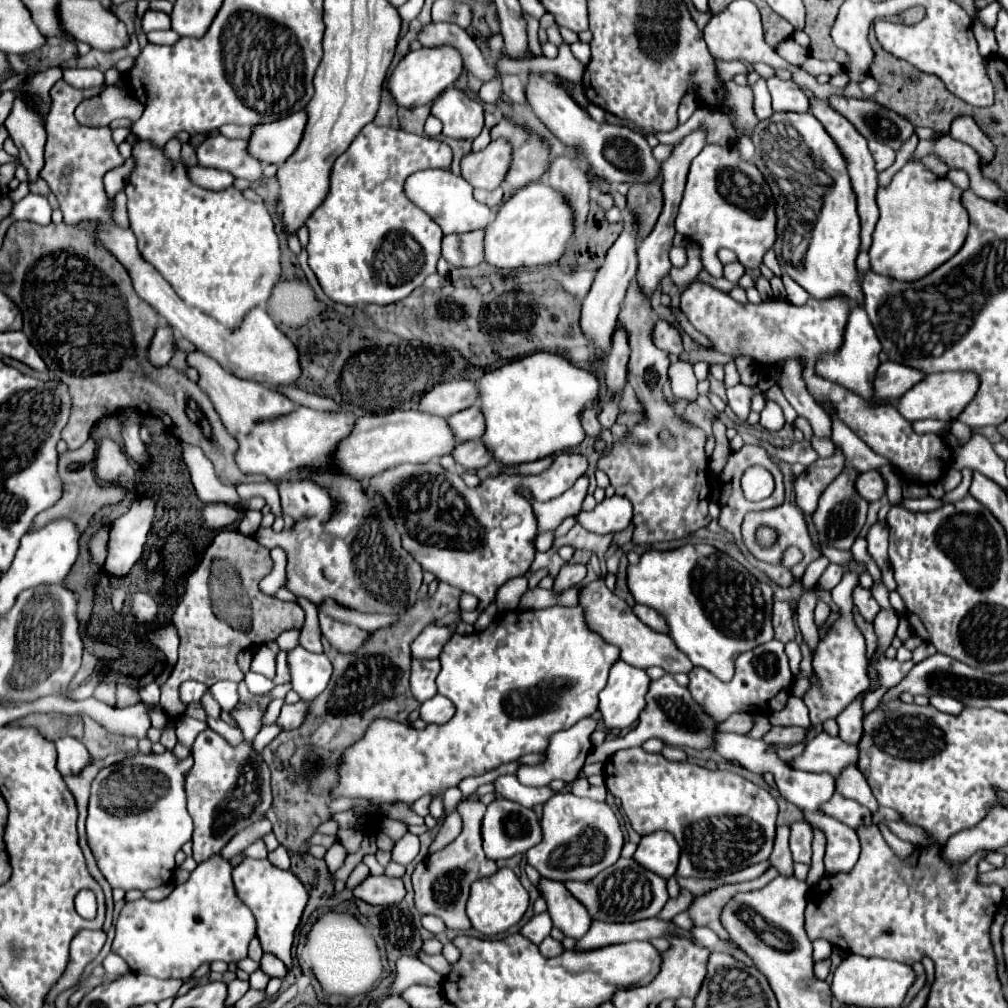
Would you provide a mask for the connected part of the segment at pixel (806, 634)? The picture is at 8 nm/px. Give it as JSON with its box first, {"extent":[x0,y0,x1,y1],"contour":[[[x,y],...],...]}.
{"extent":[795,589,819,655],"contour":[[[811,589],[811,591],[807,591],[807,593],[801,595],[801,599],[797,603],[797,609],[795,609],[797,623],[799,623],[799,629],[803,633],[803,639],[809,639],[809,651],[811,651],[811,655],[815,653],[817,643],[819,643],[819,633],[817,633],[817,627],[813,623],[813,609],[815,609],[817,601],[819,601],[819,597]]]}

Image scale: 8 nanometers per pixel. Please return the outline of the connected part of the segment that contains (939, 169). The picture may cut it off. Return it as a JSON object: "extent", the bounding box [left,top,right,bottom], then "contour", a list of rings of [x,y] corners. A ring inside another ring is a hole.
{"extent":[921,153,949,177],"contour":[[[931,153],[931,155],[925,155],[921,161],[923,161],[933,173],[937,173],[939,177],[945,177],[945,175],[949,173],[949,165],[947,165],[945,161],[941,161],[941,159],[939,159],[937,155],[933,155],[933,153]]]}

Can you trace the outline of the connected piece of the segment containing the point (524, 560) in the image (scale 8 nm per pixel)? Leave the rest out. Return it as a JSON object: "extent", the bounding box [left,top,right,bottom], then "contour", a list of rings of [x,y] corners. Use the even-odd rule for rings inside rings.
{"extent":[367,453,587,625],"contour":[[[559,453],[553,463],[539,475],[495,475],[481,481],[477,487],[467,487],[463,479],[455,473],[445,471],[439,463],[425,463],[425,465],[399,465],[389,469],[377,477],[373,477],[367,485],[369,495],[379,495],[389,505],[389,511],[397,523],[397,531],[401,533],[403,547],[421,563],[423,569],[431,571],[439,581],[445,581],[453,587],[459,587],[465,593],[473,593],[479,599],[479,607],[472,612],[462,612],[461,619],[469,625],[477,621],[483,609],[495,603],[495,595],[503,583],[513,577],[523,577],[533,559],[535,559],[535,535],[537,535],[537,519],[533,507],[527,499],[517,493],[519,485],[531,489],[537,501],[549,501],[565,493],[573,483],[587,471],[587,459],[579,453],[563,455]]]}

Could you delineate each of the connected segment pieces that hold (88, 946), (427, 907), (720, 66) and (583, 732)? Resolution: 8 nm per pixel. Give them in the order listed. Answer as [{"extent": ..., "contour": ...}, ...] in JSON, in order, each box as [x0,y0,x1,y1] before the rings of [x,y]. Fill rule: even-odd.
[{"extent":[47,929,107,1003],"contour":[[[84,929],[79,931],[70,944],[70,962],[65,975],[59,979],[59,983],[53,987],[53,991],[47,997],[47,1003],[55,1001],[55,997],[71,987],[77,985],[83,969],[99,955],[99,951],[105,945],[107,935],[101,930]]]},{"extent":[411,801,497,931],"contour":[[[461,801],[457,805],[457,813],[461,815],[463,829],[461,835],[443,851],[437,851],[425,857],[413,871],[411,881],[415,889],[415,907],[421,915],[437,915],[443,919],[447,929],[453,931],[469,931],[471,923],[465,913],[465,905],[469,899],[471,883],[483,877],[489,877],[497,871],[495,861],[489,861],[481,847],[481,819],[485,815],[485,805],[479,801]]]},{"extent":[716,60,748,81],"contour":[[[716,60],[716,68],[718,76],[724,81],[732,80],[737,74],[748,74],[744,64],[739,63],[739,61]]]},{"extent":[517,717,597,787],"contour":[[[587,717],[579,723],[575,723],[575,727],[571,729],[565,729],[565,731],[559,731],[555,735],[549,737],[549,745],[545,749],[545,759],[537,765],[523,765],[517,769],[517,777],[523,785],[531,785],[531,787],[547,787],[551,781],[555,779],[561,779],[561,781],[573,781],[579,777],[583,765],[585,765],[585,757],[589,755],[591,751],[591,733],[595,731],[597,727],[597,721]]]}]

